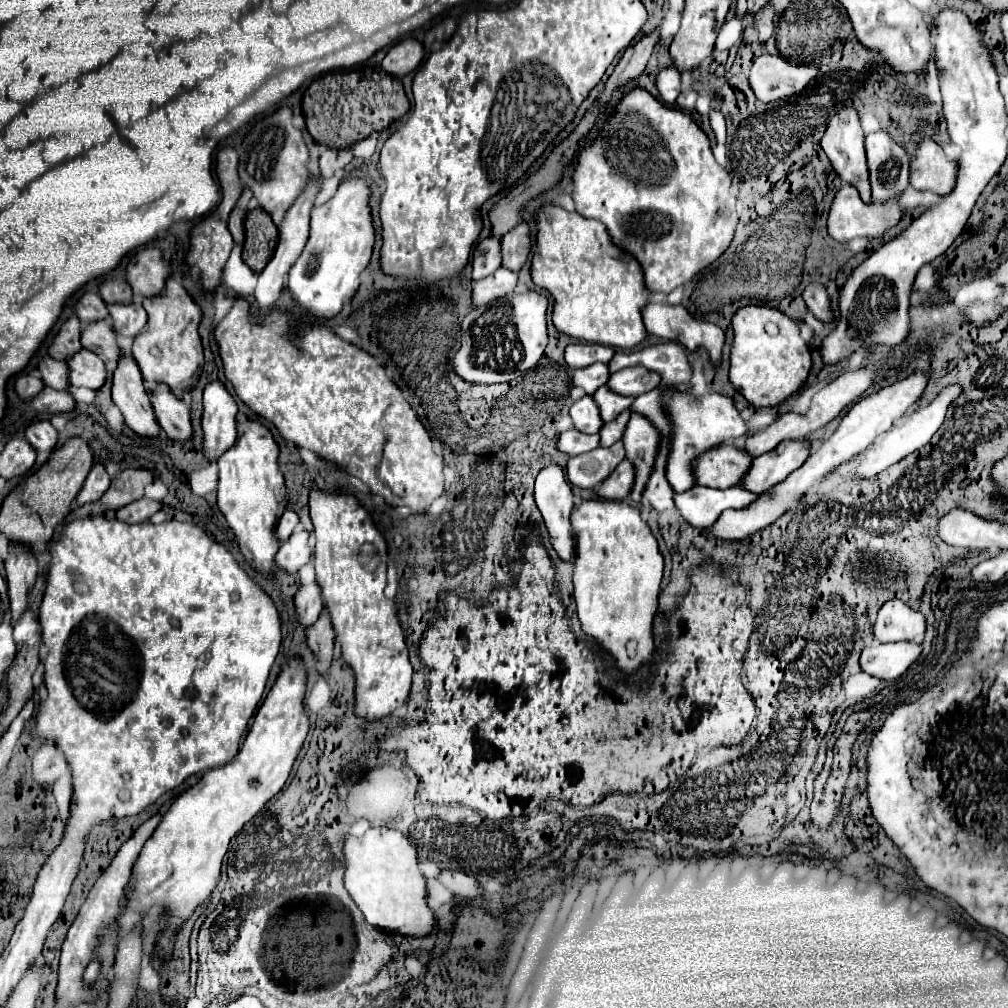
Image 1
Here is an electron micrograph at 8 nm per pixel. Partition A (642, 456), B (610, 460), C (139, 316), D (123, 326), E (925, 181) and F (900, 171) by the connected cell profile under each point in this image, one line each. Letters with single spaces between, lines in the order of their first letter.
A
B
C D
E
F

